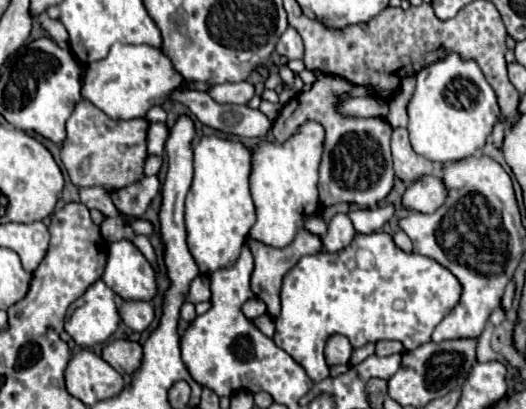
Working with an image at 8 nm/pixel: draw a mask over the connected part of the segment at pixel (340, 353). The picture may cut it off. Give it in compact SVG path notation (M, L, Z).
M332 335L326 341L326 363L328 365L348 363L350 355L352 355L352 345L344 335Z

